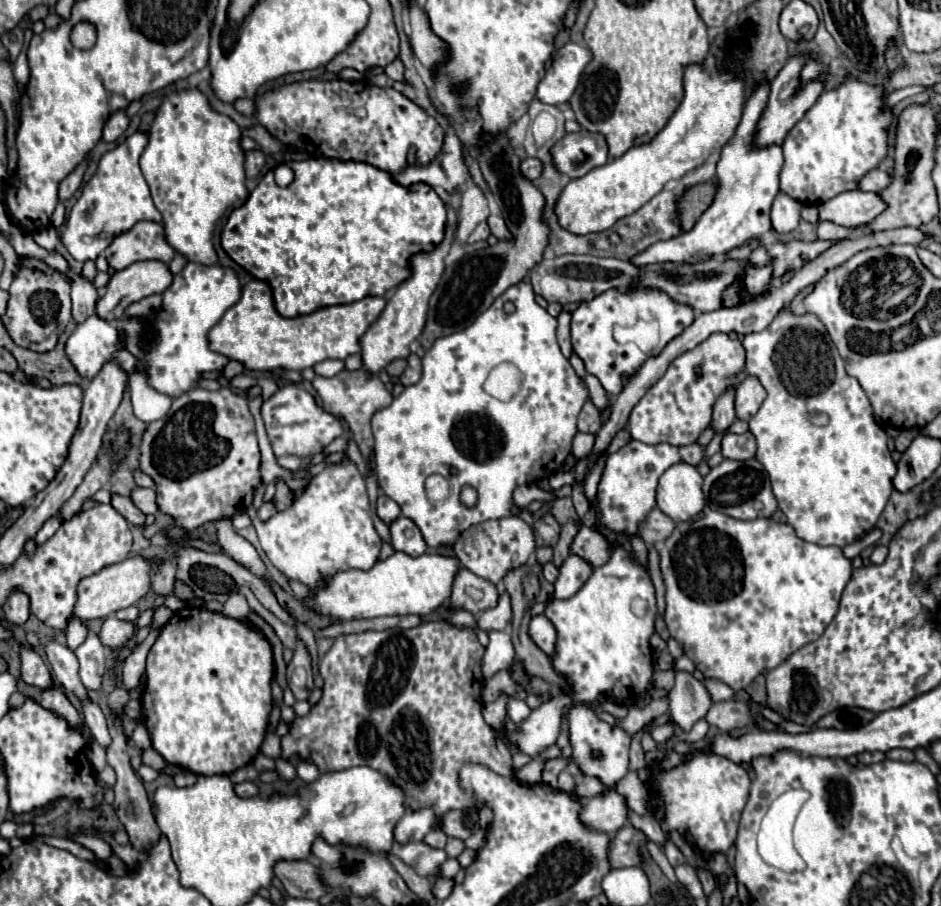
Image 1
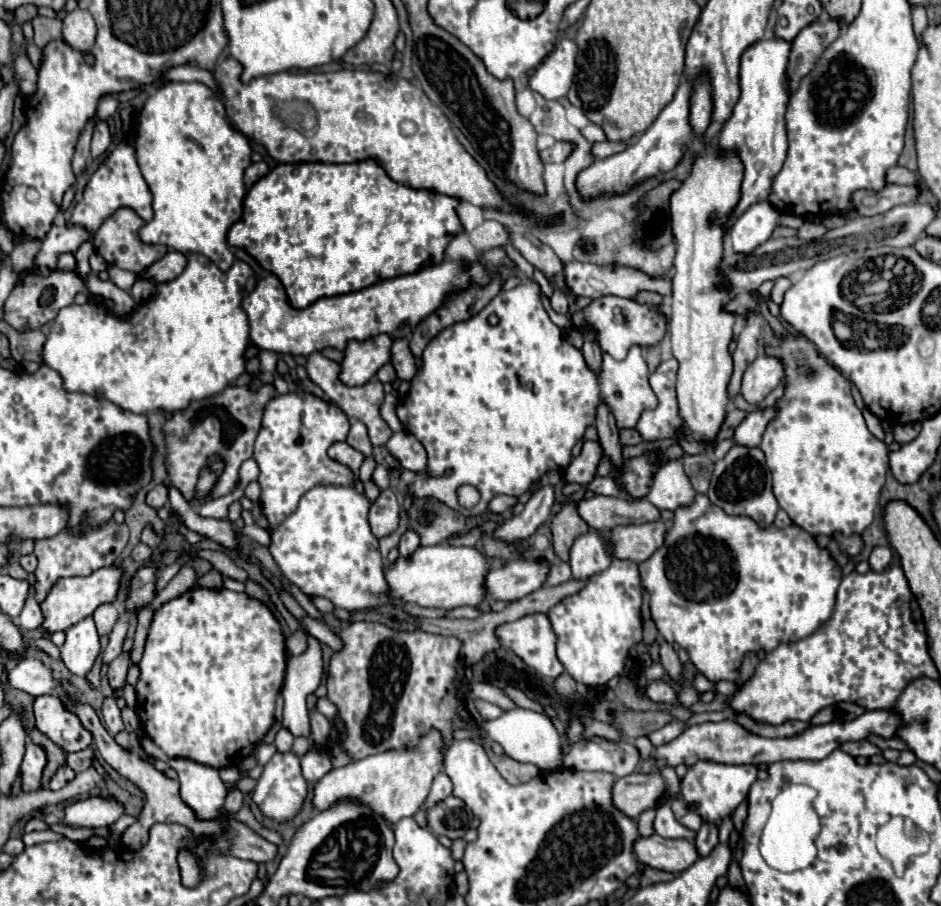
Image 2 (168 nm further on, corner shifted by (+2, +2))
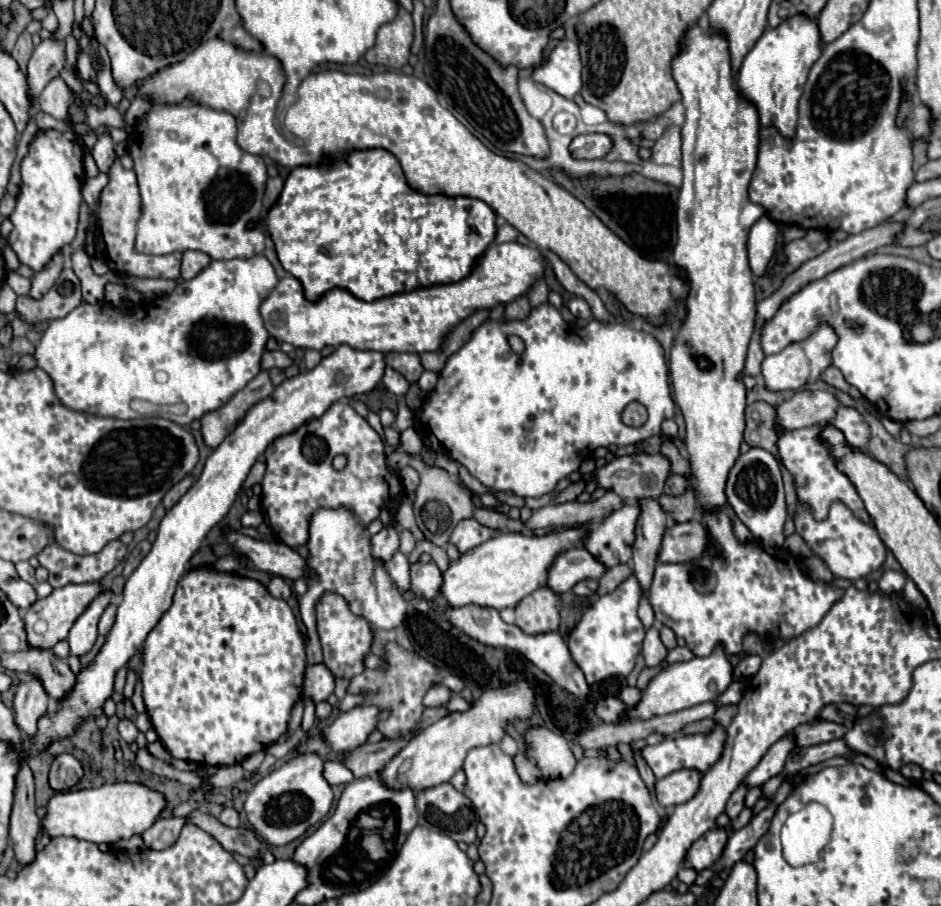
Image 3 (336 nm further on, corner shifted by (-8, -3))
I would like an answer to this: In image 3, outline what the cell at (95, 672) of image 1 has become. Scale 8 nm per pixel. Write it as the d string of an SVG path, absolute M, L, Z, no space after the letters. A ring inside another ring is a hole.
M104 589L100 591L100 595L88 605L88 609L76 619L74 627L70 629L70 635L68 635L68 643L70 643L70 651L72 655L80 657L84 653L88 653L98 637L98 619L100 615L104 613L106 605L110 603L112 599L112 591L110 589Z

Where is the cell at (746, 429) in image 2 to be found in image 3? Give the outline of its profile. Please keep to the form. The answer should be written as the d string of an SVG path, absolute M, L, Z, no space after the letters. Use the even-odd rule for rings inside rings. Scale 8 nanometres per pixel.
M798 391L792 399L778 405L778 425L786 431L826 423L836 417L840 401L830 391Z

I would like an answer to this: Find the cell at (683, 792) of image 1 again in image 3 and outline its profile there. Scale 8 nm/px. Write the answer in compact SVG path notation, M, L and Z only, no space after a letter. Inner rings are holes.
M792 733L784 735L780 741L776 741L768 753L762 757L762 761L748 773L748 777L744 779L744 783L748 787L756 787L756 785L762 785L766 783L770 777L778 775L782 769L784 769L784 763L786 763L786 757L788 753L796 747L796 739Z

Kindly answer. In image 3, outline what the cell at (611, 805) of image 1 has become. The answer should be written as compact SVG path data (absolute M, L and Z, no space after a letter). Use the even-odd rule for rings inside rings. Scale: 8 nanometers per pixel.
M680 769L664 779L656 781L656 801L662 807L672 807L686 803L696 795L696 789L700 787L700 779L704 777L702 771L696 769Z

